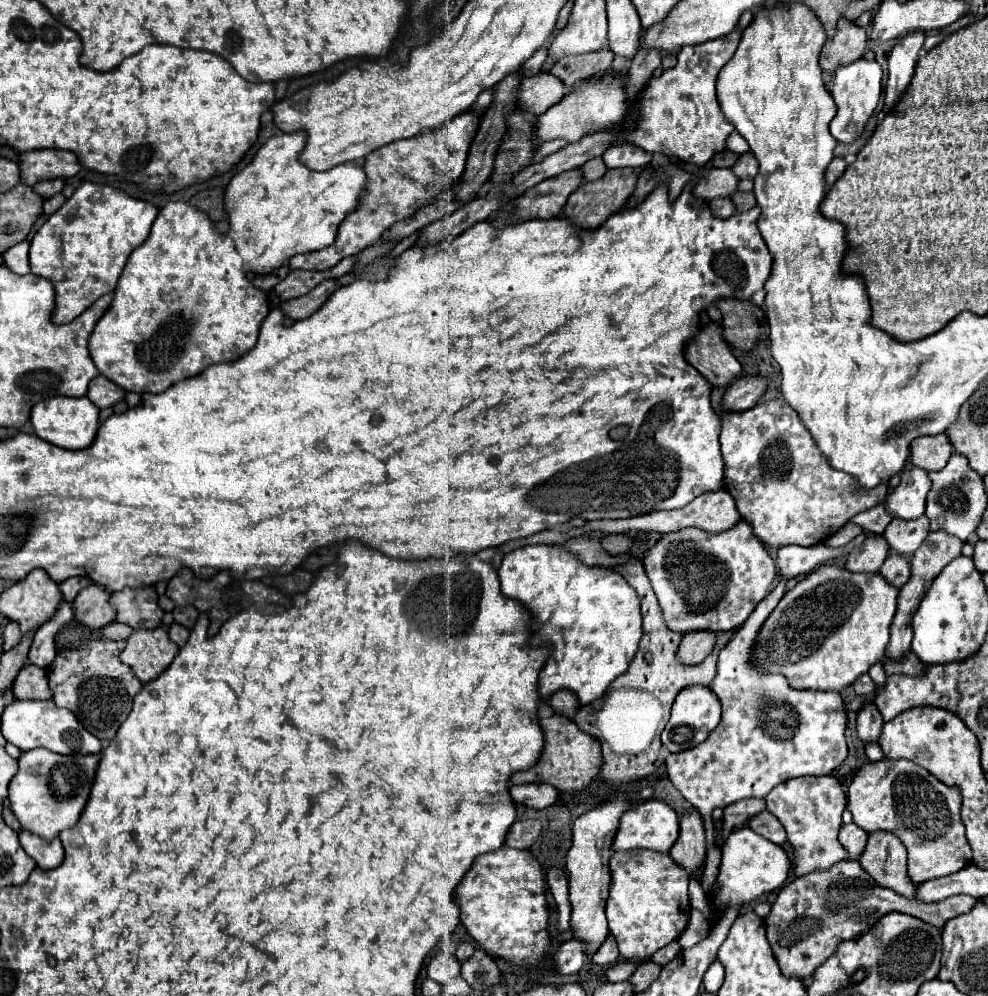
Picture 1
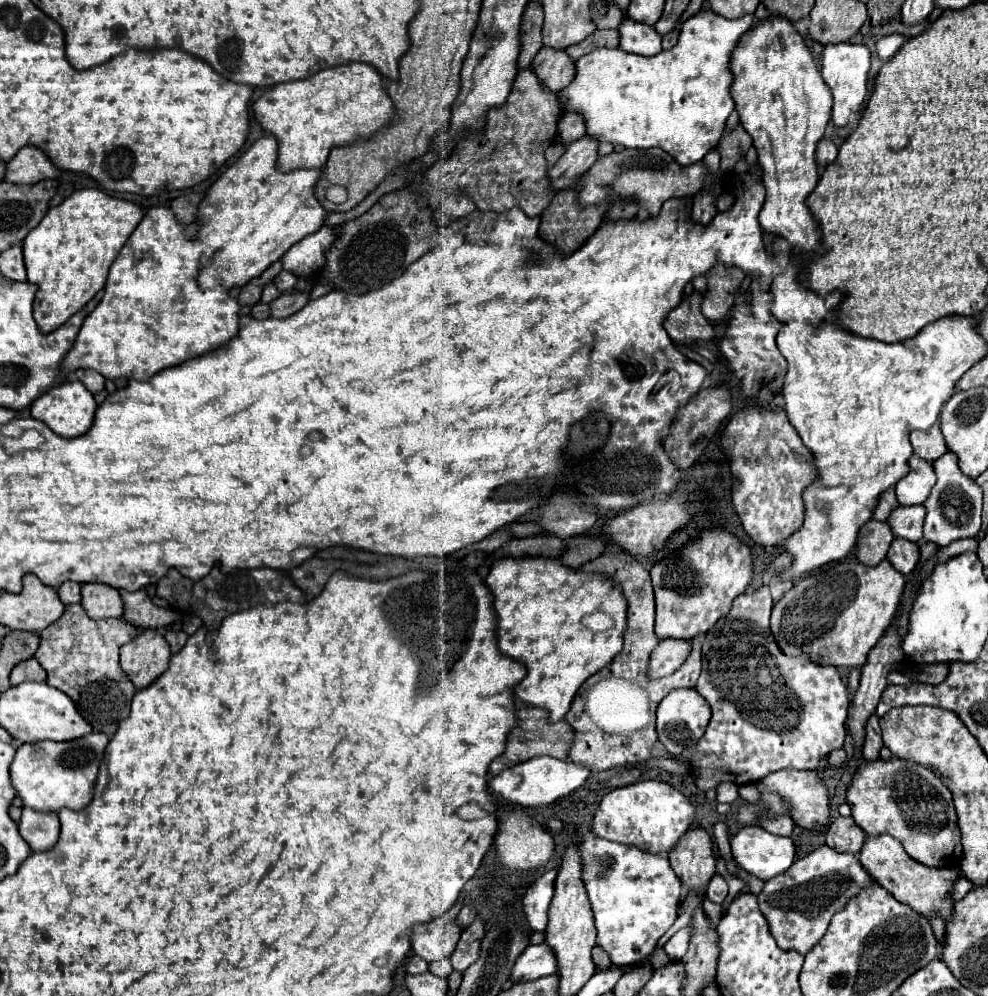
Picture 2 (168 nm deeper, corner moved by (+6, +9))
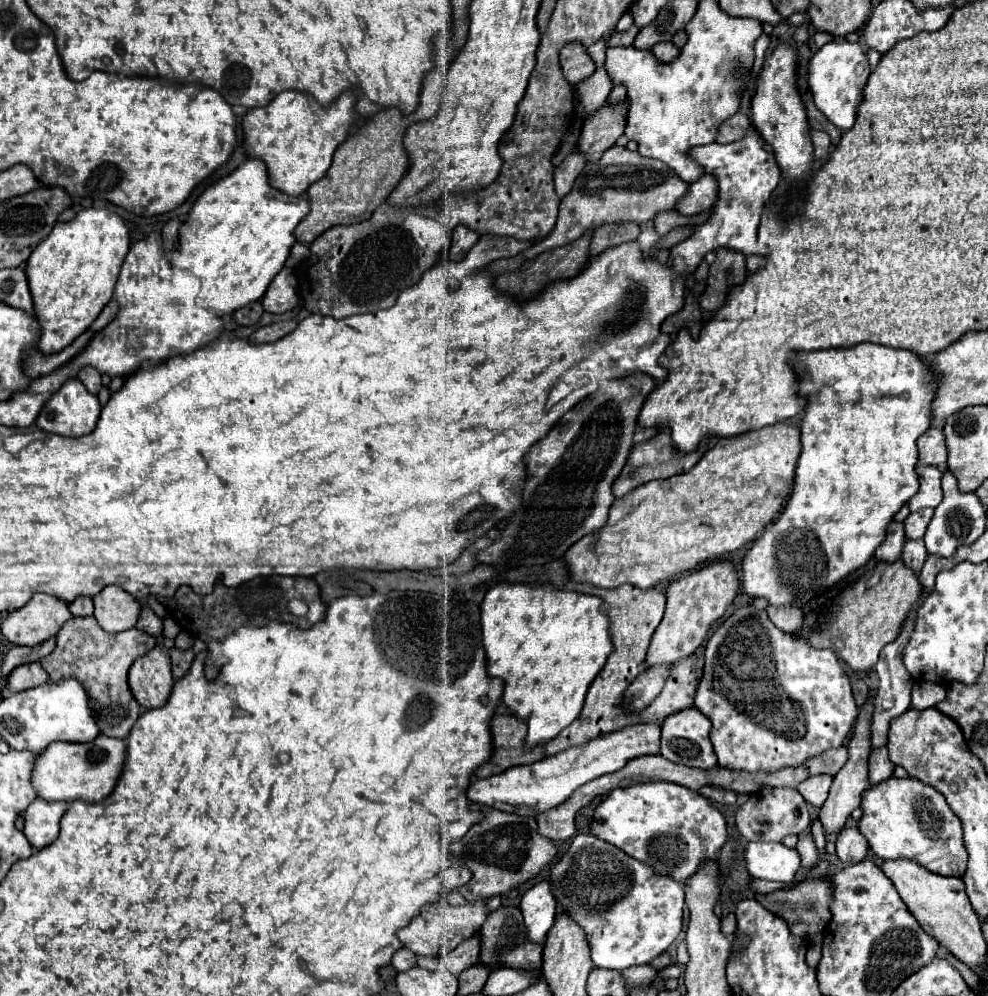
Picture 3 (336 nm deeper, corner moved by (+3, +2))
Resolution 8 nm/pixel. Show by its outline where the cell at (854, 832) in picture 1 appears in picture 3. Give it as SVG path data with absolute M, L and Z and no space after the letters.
M844 827L836 833L836 855L842 863L860 863L866 859L868 843L866 837L856 827Z

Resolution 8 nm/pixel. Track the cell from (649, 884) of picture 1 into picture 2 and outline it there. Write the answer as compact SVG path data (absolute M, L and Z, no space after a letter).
M591 832L583 836L583 842L579 844L579 852L581 852L581 862L583 862L583 868L581 868L583 884L587 890L587 898L591 902L595 928L597 928L597 946L609 954L615 966L631 966L649 958L659 938L675 922L679 898L683 892L683 884L679 884L679 878L671 870L667 856L651 856L649 852L641 852L635 846L609 842Z

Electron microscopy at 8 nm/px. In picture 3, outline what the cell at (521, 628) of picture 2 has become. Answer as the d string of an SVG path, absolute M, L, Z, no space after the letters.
M494 585L482 601L482 639L488 657L488 675L502 677L506 683L502 701L528 723L526 749L554 739L580 715L590 683L598 671L602 671L608 653L614 651L614 643L610 643L610 625L606 625L606 613L602 611L602 599L556 589L554 585Z

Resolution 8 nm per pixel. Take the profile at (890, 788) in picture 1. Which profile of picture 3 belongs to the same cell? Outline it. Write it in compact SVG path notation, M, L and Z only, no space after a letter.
M890 777L878 785L868 787L862 793L862 819L858 823L860 833L868 839L870 849L880 857L880 859L898 859L898 857L906 857L916 861L918 865L926 867L928 871L936 873L936 875L944 875L944 877L962 877L966 871L966 847L962 841L962 823L960 819L954 815L954 811L948 807L944 795L922 783L920 779L914 777Z

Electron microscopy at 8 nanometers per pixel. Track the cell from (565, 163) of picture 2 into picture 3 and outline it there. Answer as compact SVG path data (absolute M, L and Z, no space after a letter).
M626 103L610 107L604 105L592 113L584 125L578 139L578 151L588 161L598 161L606 149L610 149L616 139L624 133L626 125Z

